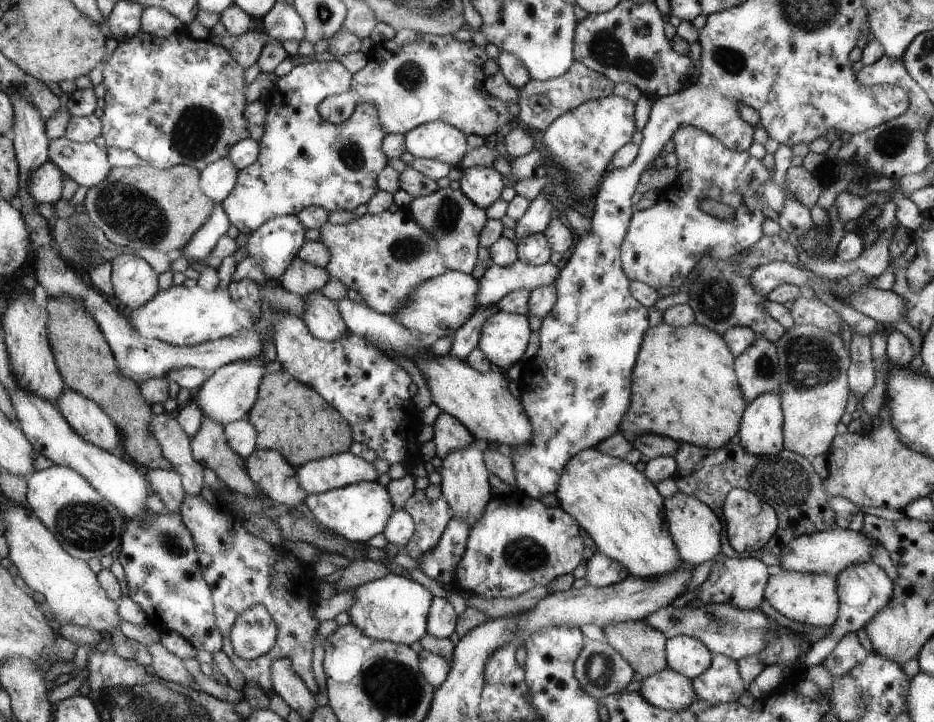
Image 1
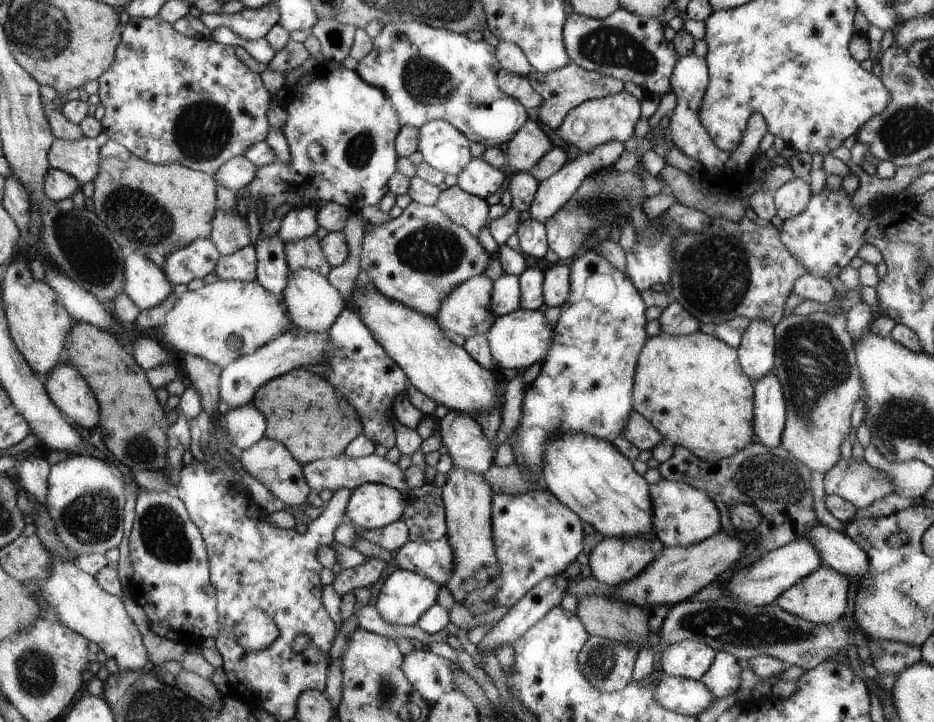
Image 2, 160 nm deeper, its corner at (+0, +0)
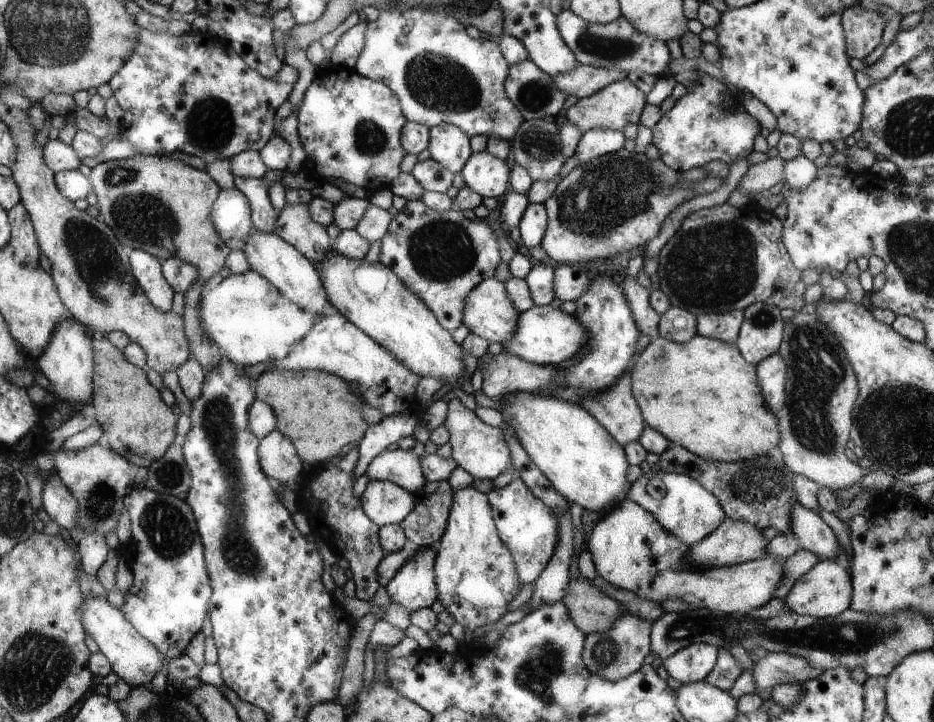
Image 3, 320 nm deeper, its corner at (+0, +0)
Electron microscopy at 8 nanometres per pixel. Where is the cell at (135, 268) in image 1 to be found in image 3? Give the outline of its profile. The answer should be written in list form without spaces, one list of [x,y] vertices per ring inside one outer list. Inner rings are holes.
[[[131,249],[129,250],[129,263],[132,265],[137,284],[141,285],[149,300],[158,307],[159,311],[170,311],[172,296],[175,292],[164,278],[162,260],[152,256],[149,252]]]

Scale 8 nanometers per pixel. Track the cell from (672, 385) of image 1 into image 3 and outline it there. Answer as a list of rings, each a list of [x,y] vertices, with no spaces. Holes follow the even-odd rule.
[[[698,334],[694,336],[692,340],[686,341],[685,343],[669,341],[659,336],[652,340],[639,354],[635,362],[633,373],[631,374],[631,387],[646,425],[656,429],[662,436],[665,436],[672,445],[681,446],[688,450],[688,452],[701,456],[706,460],[739,463],[742,461],[749,461],[750,459],[757,459],[758,457],[768,457],[770,451],[779,448],[779,439],[781,438],[779,420],[777,416],[772,416],[767,407],[761,386],[758,382],[755,366],[750,364],[742,354],[740,354],[735,344],[733,345],[716,339],[709,339]]]

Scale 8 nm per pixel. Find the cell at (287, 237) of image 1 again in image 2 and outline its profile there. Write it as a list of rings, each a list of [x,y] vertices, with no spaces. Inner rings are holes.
[[[292,207],[283,210],[278,236],[284,243],[312,236],[318,230],[318,207]]]

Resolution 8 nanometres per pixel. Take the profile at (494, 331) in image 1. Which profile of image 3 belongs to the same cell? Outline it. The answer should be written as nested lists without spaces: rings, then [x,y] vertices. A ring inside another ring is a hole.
[[[534,305],[531,309],[521,312],[517,331],[503,345],[502,351],[508,351],[536,364],[562,366],[574,360],[586,342],[587,328],[575,319],[573,313],[567,313],[562,307]]]

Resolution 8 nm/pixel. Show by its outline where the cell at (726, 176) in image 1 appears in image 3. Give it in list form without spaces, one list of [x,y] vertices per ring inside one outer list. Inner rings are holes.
[[[704,74],[700,84],[690,86],[687,94],[680,97],[674,107],[651,126],[652,143],[658,148],[660,158],[666,166],[677,171],[704,167],[712,160],[722,160],[732,165],[737,160],[747,158],[754,151],[756,135],[761,131],[759,122],[743,106],[726,109],[725,97],[729,96],[727,86]]]

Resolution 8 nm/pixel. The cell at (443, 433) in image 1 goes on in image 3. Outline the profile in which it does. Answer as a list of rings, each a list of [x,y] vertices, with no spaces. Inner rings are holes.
[[[457,398],[448,403],[448,412],[444,426],[449,432],[449,442],[452,447],[454,460],[476,480],[494,480],[502,472],[510,470],[515,475],[513,468],[513,455],[506,434],[501,427],[492,427],[484,423],[473,410],[465,407]]]

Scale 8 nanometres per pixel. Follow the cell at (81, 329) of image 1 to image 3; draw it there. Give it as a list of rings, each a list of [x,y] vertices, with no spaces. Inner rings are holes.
[[[106,337],[92,340],[92,351],[94,352],[93,376],[93,400],[92,405],[97,416],[96,424],[103,430],[103,440],[116,452],[121,453],[126,460],[130,461],[136,468],[148,468],[150,463],[161,459],[169,450],[176,436],[176,416],[172,407],[168,408],[160,392],[153,384],[150,384],[146,373],[128,360],[125,353],[120,351]]]

